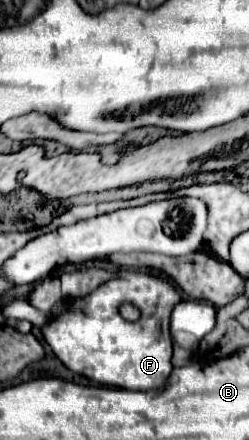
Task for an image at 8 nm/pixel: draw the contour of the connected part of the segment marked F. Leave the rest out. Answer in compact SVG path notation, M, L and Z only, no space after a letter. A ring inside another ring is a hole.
M118 269L114 277L94 289L94 293L82 299L68 299L64 311L42 327L42 335L54 355L78 375L100 385L130 391L158 389L172 373L170 313L178 301L182 301L182 295L170 277L162 273ZM124 301L140 309L142 317L136 323L120 317L118 307Z

